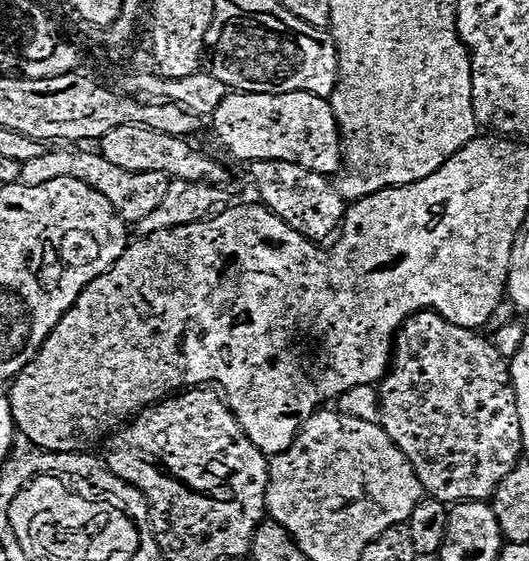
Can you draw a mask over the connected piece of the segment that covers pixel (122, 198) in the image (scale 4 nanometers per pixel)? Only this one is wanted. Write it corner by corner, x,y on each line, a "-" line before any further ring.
63,148
67,150
48,149
41,156
33,156
33,160
25,160
19,168
19,181
26,186
45,184
45,180
57,180
57,176
69,176
73,180
81,180
89,184
89,188
97,188
109,204
123,217
128,224
137,224
149,212
153,212
165,200
169,185
168,175
159,170
153,172
133,172
129,168
117,168
117,164
109,164
105,156
83,148

